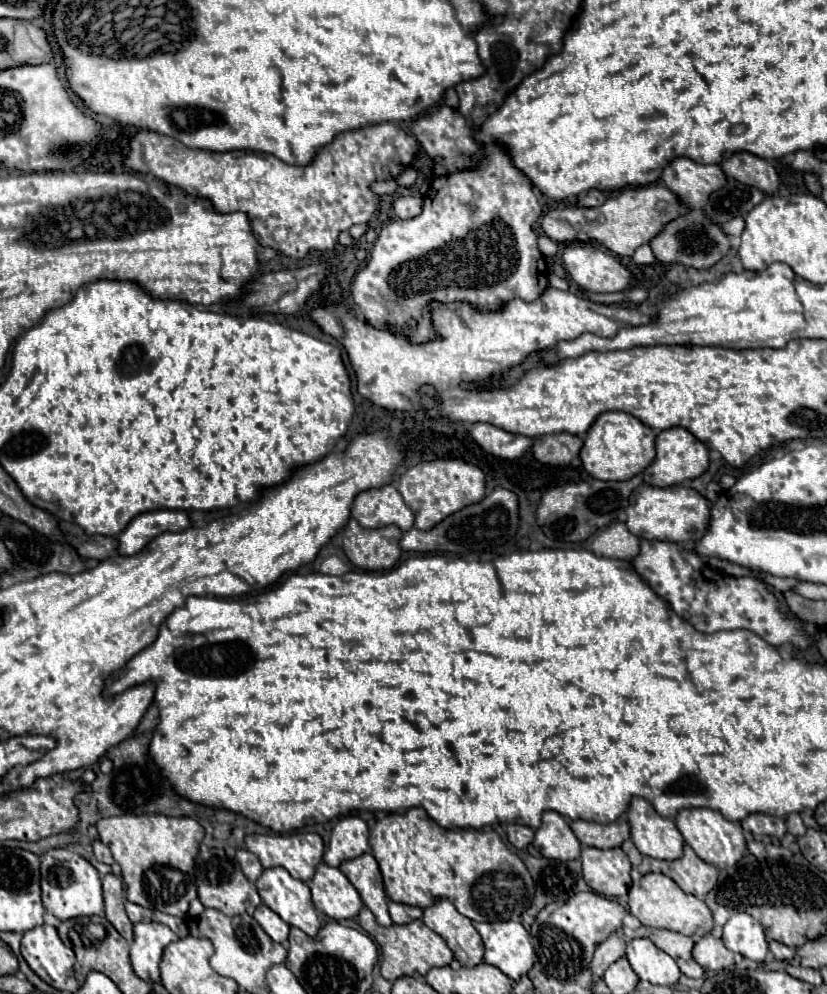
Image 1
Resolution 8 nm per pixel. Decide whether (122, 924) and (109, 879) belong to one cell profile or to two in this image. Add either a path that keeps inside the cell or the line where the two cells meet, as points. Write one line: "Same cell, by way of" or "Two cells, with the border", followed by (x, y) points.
Same cell, by way of (119, 903)

